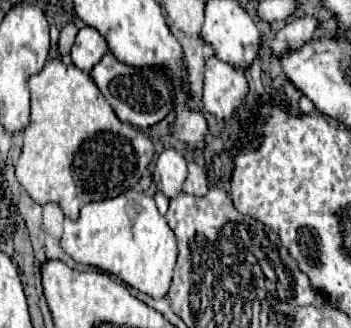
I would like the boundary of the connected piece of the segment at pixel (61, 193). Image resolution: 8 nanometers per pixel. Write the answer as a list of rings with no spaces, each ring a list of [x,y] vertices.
[[[50,59],[40,73],[30,75],[28,83],[32,109],[30,123],[22,131],[24,145],[16,161],[16,179],[36,203],[58,203],[66,217],[78,219],[82,205],[118,197],[138,185],[152,161],[154,145],[140,129],[116,119],[86,71]]]

